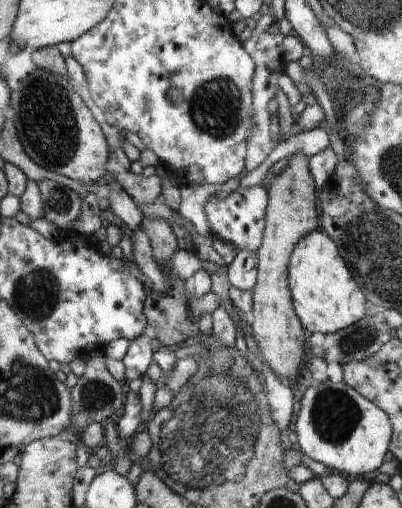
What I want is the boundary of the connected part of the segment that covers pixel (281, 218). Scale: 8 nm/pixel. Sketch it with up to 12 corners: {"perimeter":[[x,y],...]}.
{"perimeter":[[293,155],[267,187],[250,326],[286,385],[304,365],[289,261],[314,231],[316,189]]}

